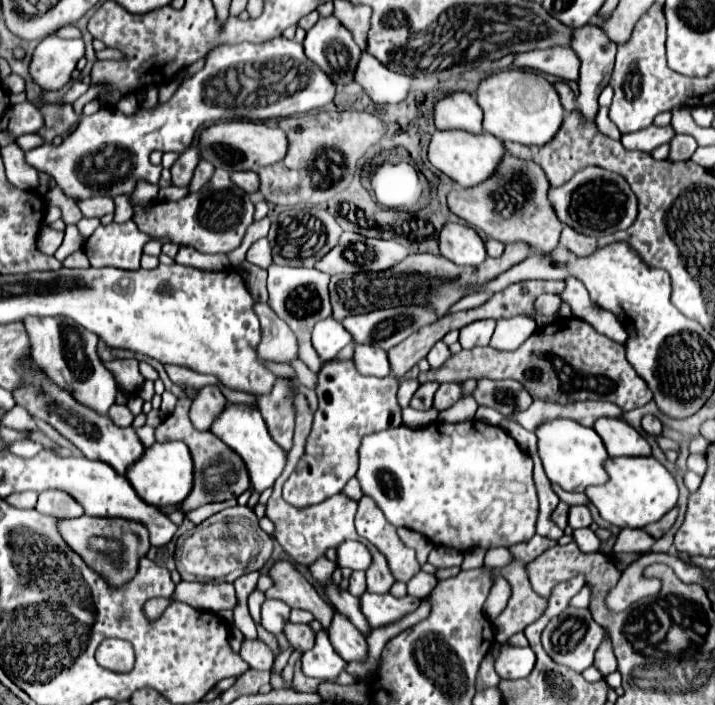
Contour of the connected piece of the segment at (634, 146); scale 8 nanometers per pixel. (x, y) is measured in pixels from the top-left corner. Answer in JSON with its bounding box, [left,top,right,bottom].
[621,126,673,152]

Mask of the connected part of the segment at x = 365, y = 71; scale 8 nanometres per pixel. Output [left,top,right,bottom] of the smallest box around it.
[355,54,413,104]

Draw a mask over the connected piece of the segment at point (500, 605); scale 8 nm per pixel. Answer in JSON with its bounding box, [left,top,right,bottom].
[483,575,510,621]

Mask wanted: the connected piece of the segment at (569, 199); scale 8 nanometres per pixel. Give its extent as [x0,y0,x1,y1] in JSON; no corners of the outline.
[549,166,637,238]

